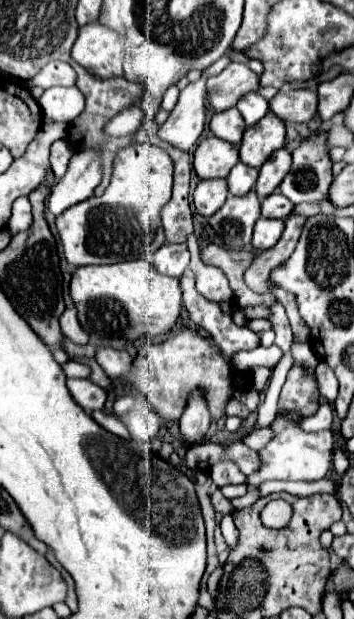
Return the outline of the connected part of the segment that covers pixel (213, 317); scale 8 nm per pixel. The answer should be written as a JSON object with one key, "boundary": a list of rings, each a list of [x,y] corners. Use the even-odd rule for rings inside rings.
{"boundary":[[[190,268],[180,278],[180,286],[184,292],[184,306],[190,312],[190,320],[208,332],[208,338],[222,350],[226,360],[232,360],[232,356],[240,350],[254,350],[254,346],[258,346],[258,336],[250,328],[236,326],[230,314],[224,314],[218,304],[198,294]]]}

